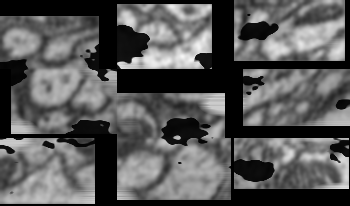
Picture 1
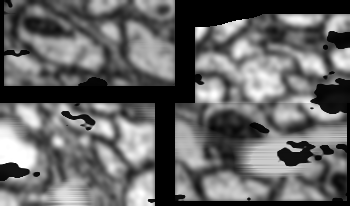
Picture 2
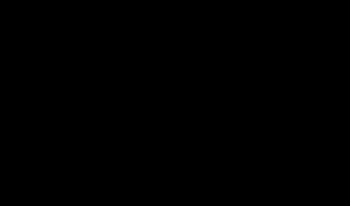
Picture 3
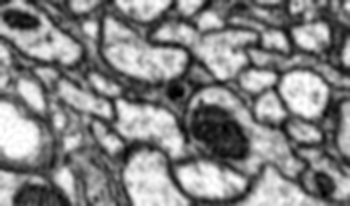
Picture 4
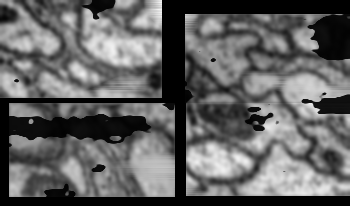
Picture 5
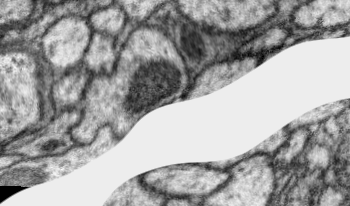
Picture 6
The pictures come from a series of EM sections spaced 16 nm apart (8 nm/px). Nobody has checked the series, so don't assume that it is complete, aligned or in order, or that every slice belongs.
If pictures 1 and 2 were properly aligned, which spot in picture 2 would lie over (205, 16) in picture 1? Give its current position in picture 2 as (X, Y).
(147, 16)

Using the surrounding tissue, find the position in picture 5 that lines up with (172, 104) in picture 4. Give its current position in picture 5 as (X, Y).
(155, 92)

